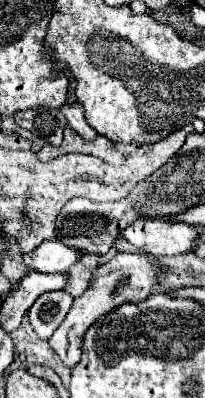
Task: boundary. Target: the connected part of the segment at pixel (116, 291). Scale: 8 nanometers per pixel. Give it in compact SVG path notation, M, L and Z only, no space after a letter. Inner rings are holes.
M116 253L106 265L102 265L102 267L98 267L94 271L92 283L88 285L84 295L74 299L66 319L60 323L60 327L48 339L48 345L62 359L62 363L72 369L80 361L80 355L82 355L80 347L82 347L84 331L88 331L88 327L92 323L96 323L100 317L108 315L110 311L114 311L116 307L120 307L124 303L140 303L142 299L152 295L152 291L156 289L156 287L152 287L156 277L158 277L158 269L154 269L152 263L144 255L138 255L138 253Z

